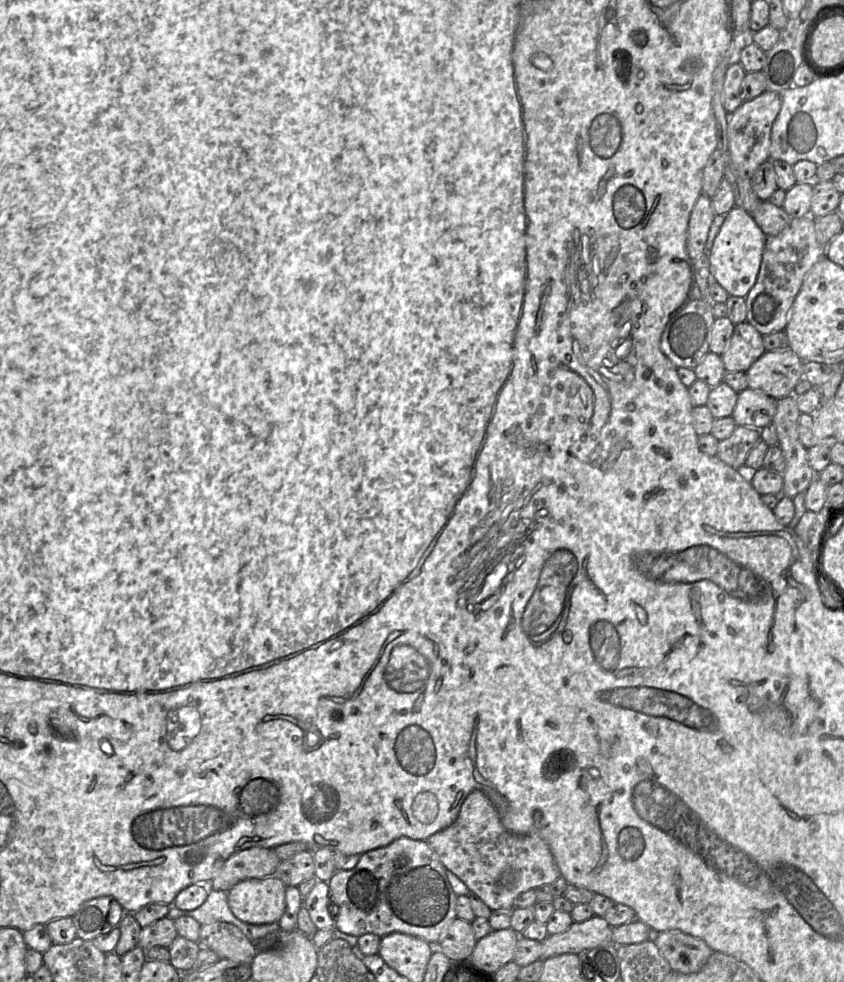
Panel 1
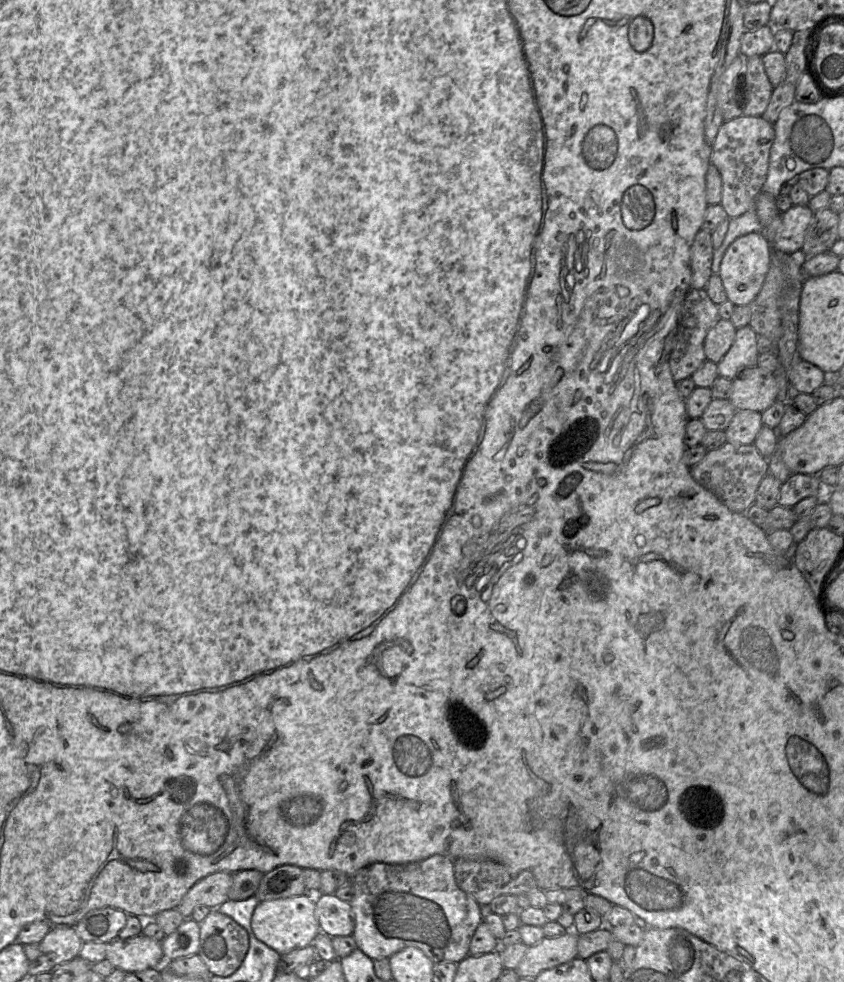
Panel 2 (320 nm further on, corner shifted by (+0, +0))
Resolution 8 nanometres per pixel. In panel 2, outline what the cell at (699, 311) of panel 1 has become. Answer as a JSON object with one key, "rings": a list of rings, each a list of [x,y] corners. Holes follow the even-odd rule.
{"rings":[[[690,289],[680,308],[677,334],[669,358],[670,370],[676,382],[691,377],[706,361],[704,352],[705,337],[718,319],[718,305],[710,299],[706,289]]]}

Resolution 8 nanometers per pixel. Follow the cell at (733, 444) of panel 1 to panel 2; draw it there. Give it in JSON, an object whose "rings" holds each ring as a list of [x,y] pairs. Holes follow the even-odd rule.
{"rings":[[[731,444],[707,451],[704,458],[689,467],[693,479],[712,492],[729,510],[744,513],[755,502],[761,480],[769,473],[768,458],[763,457],[752,444]]]}

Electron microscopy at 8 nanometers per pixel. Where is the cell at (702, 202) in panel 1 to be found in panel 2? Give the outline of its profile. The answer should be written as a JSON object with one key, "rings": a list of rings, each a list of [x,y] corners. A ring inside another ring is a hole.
{"rings":[[[701,229],[696,234],[691,247],[691,288],[706,289],[712,273],[714,256],[711,233]]]}

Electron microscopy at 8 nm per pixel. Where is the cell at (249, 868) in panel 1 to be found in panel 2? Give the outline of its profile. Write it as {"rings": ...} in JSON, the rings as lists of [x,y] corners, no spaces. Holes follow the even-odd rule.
{"rings":[[[215,872],[204,877],[190,888],[176,909],[184,919],[189,919],[198,905],[206,905],[211,909],[218,908],[228,900],[233,874]]]}

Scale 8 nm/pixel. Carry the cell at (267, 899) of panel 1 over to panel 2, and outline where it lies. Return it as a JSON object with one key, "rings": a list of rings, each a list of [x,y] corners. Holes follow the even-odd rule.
{"rings":[[[305,893],[259,902],[251,918],[251,927],[256,938],[280,955],[312,945],[313,940],[321,932],[316,918],[315,895]]]}

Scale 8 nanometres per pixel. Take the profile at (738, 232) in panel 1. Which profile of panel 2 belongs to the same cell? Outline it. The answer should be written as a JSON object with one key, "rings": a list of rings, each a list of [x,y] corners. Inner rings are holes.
{"rings":[[[751,232],[738,237],[729,245],[720,264],[727,299],[735,306],[750,305],[759,293],[770,269],[773,248],[762,232]]]}

